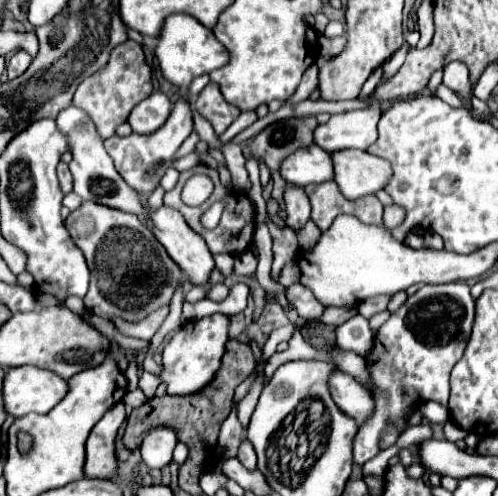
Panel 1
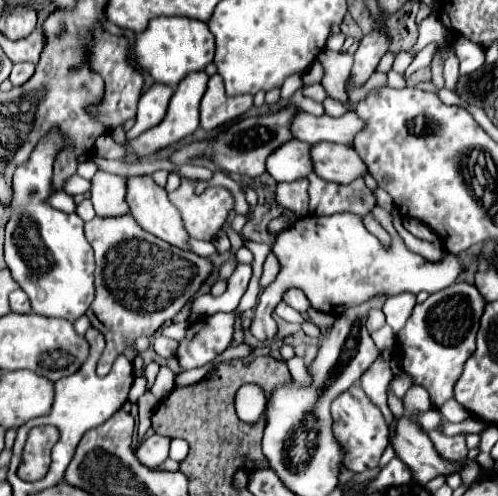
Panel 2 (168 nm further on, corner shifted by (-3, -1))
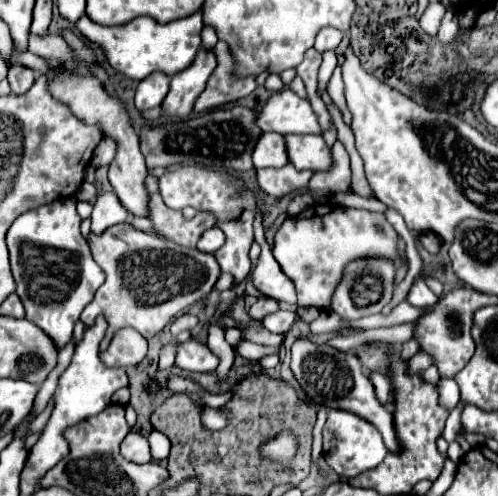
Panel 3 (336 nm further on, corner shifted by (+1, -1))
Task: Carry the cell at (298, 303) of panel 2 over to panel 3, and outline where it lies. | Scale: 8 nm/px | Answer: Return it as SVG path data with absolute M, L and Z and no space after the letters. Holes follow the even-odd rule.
M259 210L253 223L254 239L261 247L260 260L252 272L252 282L254 286L270 298L276 298L278 302L288 302L296 304L296 290L292 282L286 278L286 274L280 270L278 262L272 258L270 246L266 242L264 227L262 224L262 214Z

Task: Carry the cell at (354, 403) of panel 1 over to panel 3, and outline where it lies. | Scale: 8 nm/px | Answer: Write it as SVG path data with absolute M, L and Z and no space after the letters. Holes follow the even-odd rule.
M330 410L322 436L324 436L322 456L324 456L326 464L338 476L344 476L344 478L360 476L362 472L378 466L384 460L384 456L388 454L388 450L382 442L382 434L376 430L376 426L348 410Z

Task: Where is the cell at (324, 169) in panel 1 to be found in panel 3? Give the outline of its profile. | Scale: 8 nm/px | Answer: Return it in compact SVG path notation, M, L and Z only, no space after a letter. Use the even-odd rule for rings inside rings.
M264 132L252 154L256 168L282 168L288 164L286 140L276 132Z

